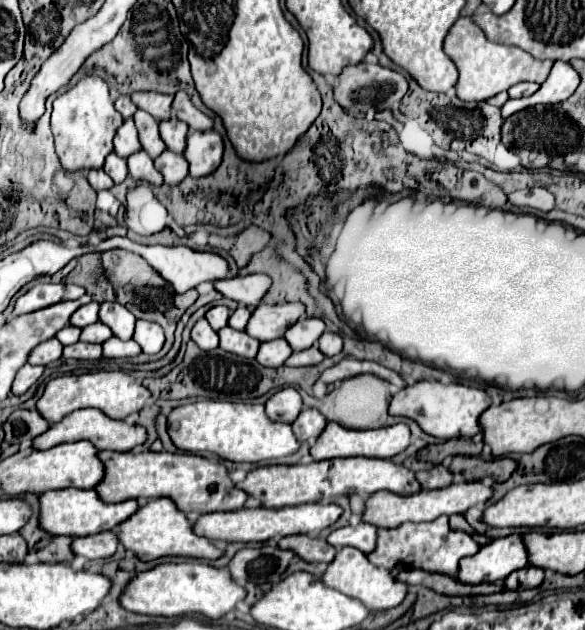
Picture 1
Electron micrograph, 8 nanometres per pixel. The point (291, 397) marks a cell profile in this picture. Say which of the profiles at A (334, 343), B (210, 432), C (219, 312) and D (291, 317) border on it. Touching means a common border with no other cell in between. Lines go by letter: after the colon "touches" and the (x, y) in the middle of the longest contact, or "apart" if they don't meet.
A: apart
B: touches (272, 419)
C: apart
D: apart

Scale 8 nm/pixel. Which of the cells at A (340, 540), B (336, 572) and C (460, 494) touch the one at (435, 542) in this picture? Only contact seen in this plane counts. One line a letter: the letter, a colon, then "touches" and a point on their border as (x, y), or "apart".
A: touches (375, 542)
B: touches (376, 566)
C: touches (413, 522)

